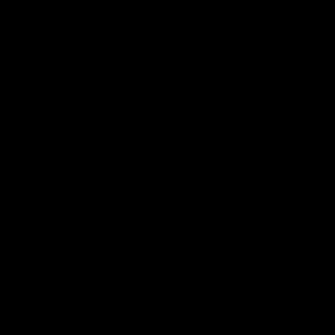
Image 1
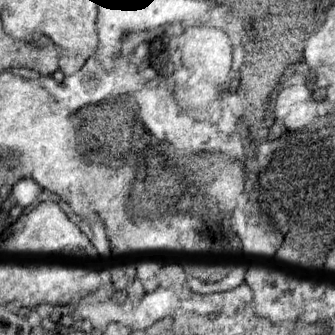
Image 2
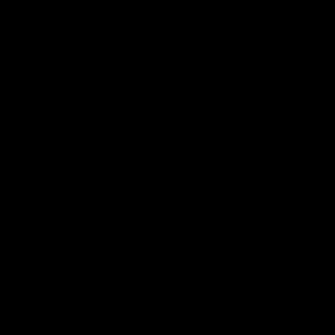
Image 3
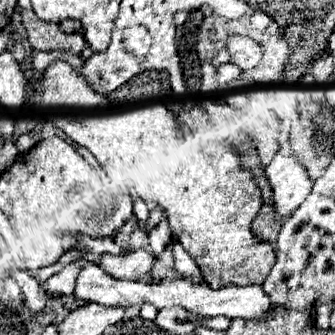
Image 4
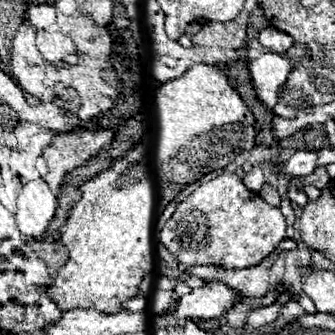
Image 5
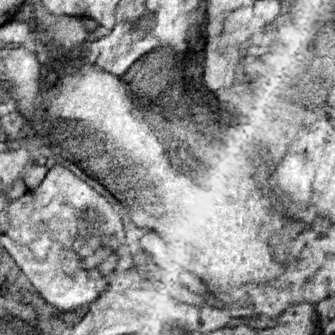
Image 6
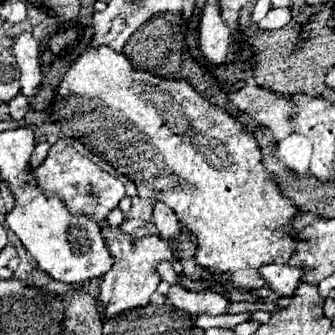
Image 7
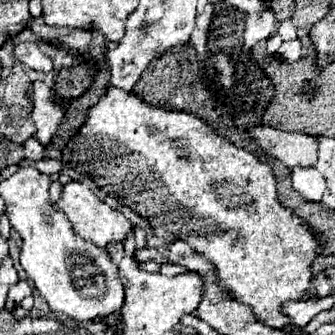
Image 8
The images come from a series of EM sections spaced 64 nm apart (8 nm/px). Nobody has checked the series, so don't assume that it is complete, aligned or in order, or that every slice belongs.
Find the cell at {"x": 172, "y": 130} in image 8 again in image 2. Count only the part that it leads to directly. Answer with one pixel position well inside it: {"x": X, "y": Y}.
{"x": 26, "y": 132}

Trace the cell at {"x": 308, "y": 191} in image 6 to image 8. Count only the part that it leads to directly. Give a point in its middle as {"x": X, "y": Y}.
{"x": 309, "y": 184}

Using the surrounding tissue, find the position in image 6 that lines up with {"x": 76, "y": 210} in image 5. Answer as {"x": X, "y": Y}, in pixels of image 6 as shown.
{"x": 248, "y": 186}

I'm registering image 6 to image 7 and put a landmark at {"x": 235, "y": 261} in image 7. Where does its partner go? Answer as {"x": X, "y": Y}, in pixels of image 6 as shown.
{"x": 236, "y": 276}

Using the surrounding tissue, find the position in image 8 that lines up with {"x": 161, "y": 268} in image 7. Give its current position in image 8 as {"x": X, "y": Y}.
{"x": 172, "y": 307}

